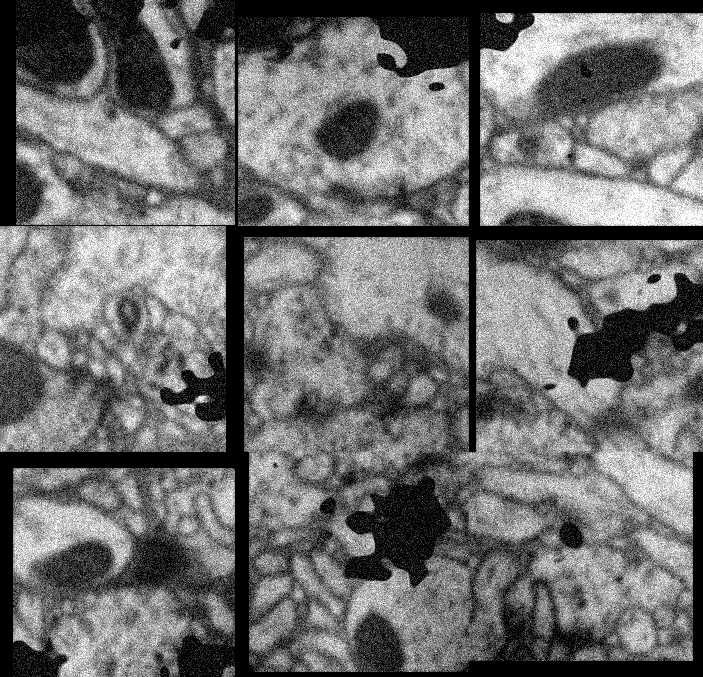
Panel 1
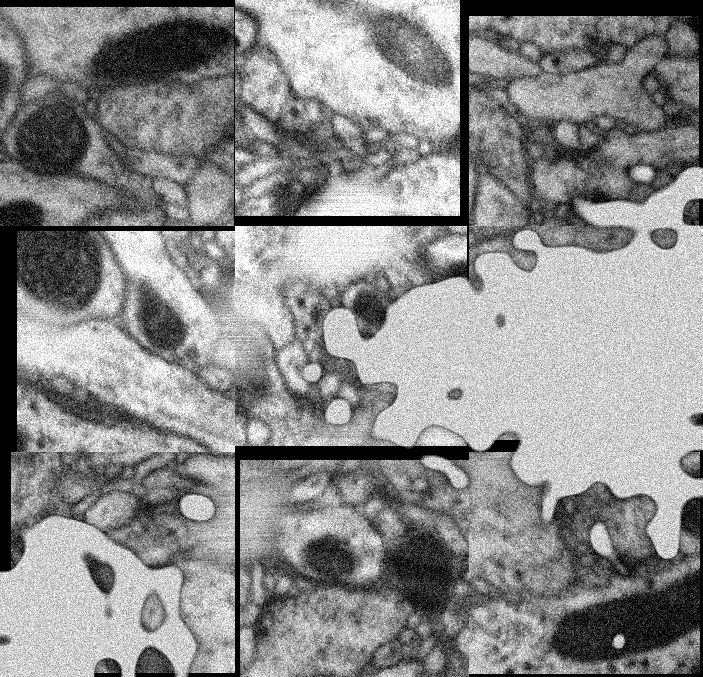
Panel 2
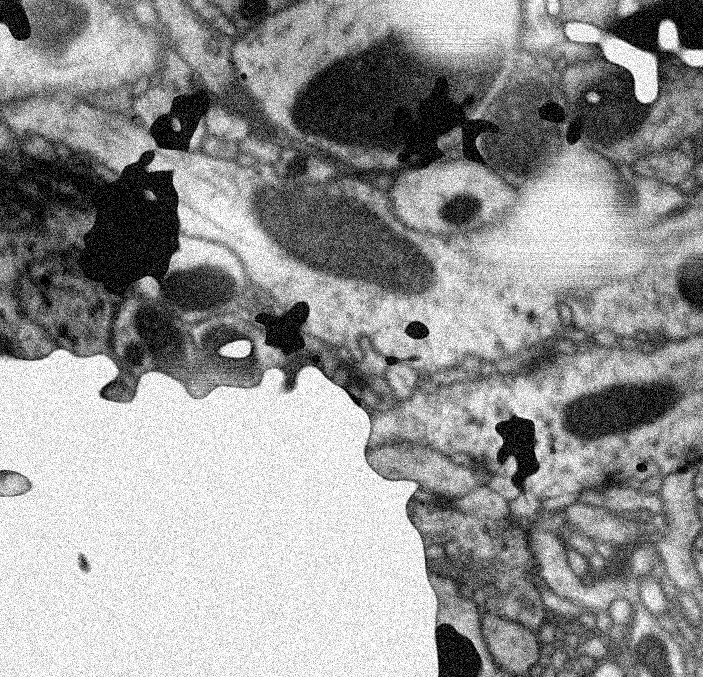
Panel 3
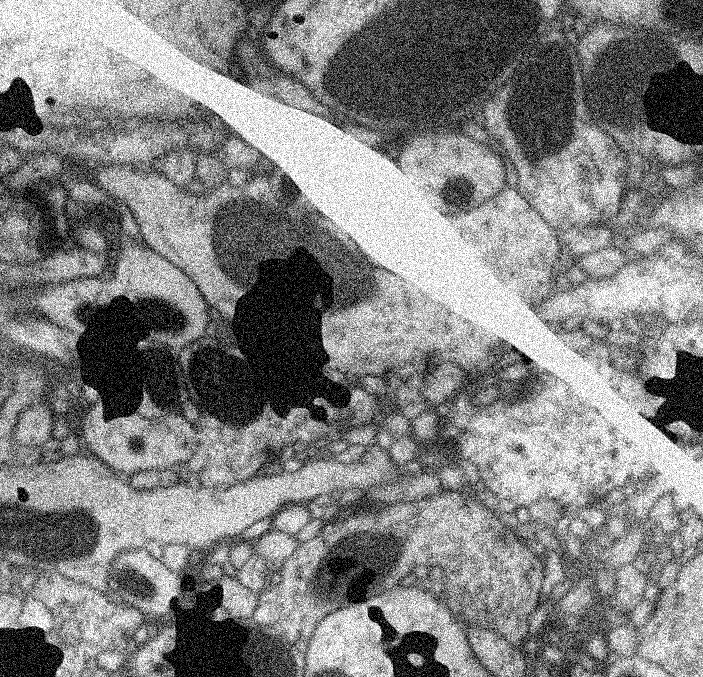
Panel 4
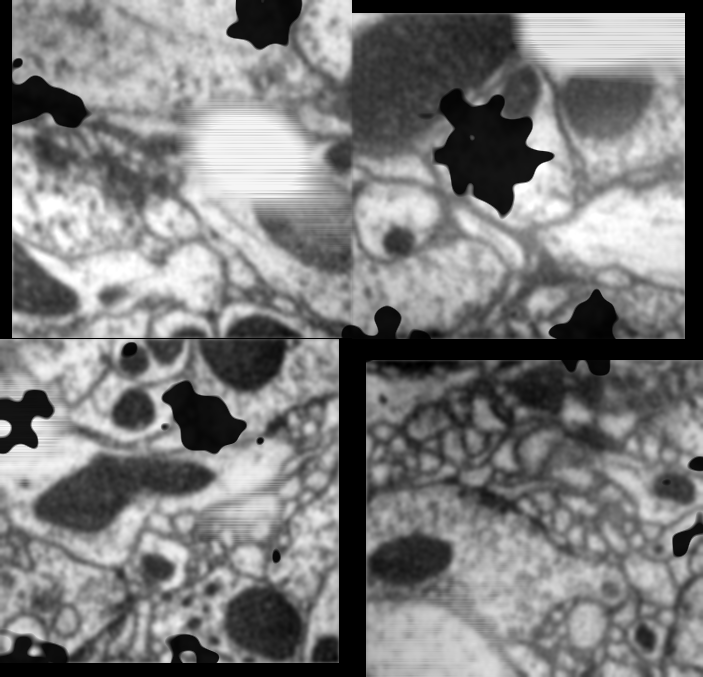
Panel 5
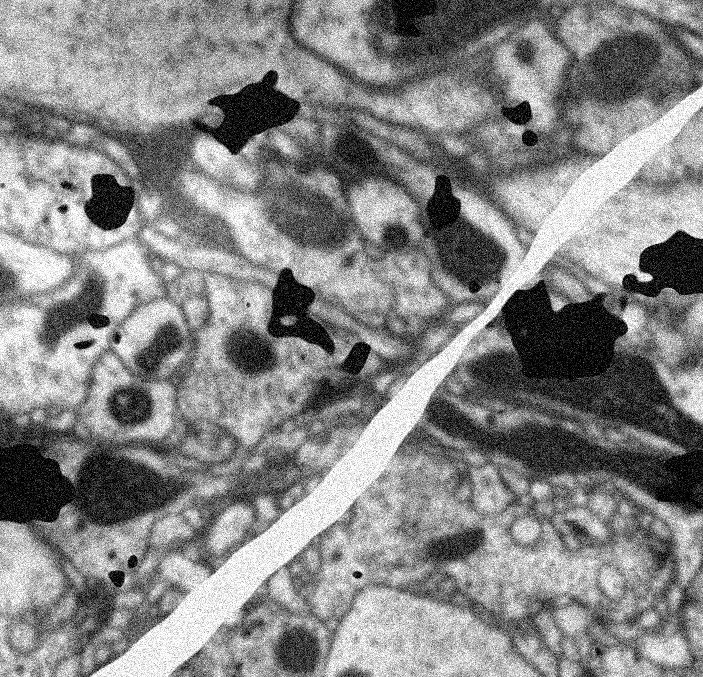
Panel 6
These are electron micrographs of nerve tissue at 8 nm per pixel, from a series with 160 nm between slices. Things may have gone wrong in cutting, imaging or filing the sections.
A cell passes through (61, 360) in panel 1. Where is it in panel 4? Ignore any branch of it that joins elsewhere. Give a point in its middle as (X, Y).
(36, 424)

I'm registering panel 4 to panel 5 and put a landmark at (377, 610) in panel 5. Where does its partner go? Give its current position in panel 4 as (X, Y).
(348, 609)

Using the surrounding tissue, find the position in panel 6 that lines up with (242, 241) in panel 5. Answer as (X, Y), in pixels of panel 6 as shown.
(216, 228)

